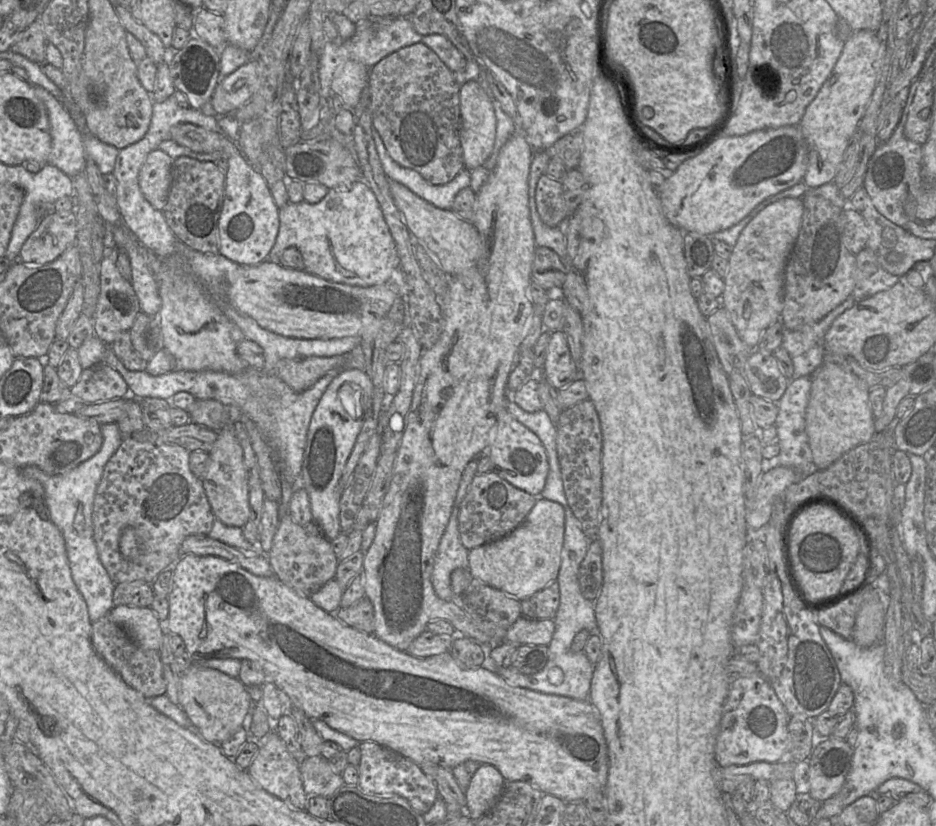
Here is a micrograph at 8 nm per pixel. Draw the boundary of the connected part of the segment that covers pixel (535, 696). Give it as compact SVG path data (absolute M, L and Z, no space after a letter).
M187 554L182 556L172 568L172 589L168 595L169 615L165 628L170 634L179 635L183 639L186 652L194 663L211 658L248 659L258 662L266 675L266 681L275 684L279 690L289 697L293 707L302 710L311 720L319 719L332 729L346 734L358 742L375 742L418 765L433 763L439 767L454 769L468 760L479 764L490 764L499 770L506 782L529 782L543 794L556 796L566 803L585 802L592 794L603 793L609 770L608 748L600 716L589 699L582 701L565 696L544 694L526 688L512 687L498 673L491 672L486 668L461 667L452 657L450 651L427 658L414 657L407 651L392 647L374 634L357 630L341 622L335 613L329 613L318 607L308 597L298 594L276 576L256 576L239 565L217 556Z

